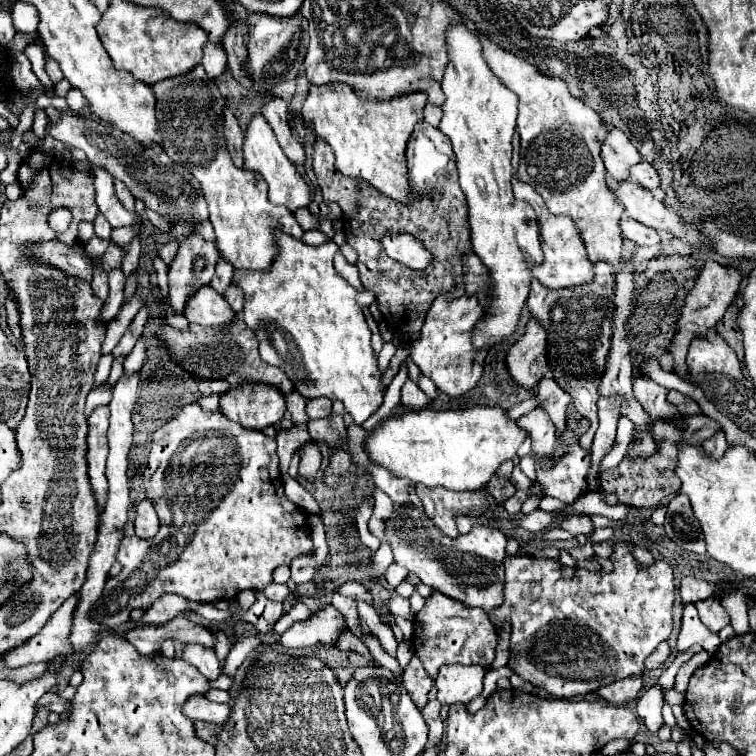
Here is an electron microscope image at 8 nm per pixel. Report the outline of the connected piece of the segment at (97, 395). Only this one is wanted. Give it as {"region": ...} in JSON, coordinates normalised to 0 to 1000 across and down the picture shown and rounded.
{"region":[[[134,509],[128,512],[126,517],[120,517],[115,522],[115,533],[112,533],[112,552],[120,549],[120,544],[128,538],[128,536],[142,536],[144,533],[144,525],[147,525],[147,515],[142,509]]]}

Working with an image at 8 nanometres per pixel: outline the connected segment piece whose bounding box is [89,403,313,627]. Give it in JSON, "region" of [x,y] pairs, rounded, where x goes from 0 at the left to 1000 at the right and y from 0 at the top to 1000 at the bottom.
{"region":[[[250,533],[239,541],[239,546],[226,554],[224,560],[218,560],[213,567],[208,567],[202,573],[202,586],[200,586],[200,597],[197,597],[197,607],[194,607],[194,618],[189,620],[189,639],[192,639],[192,652],[197,657],[197,663],[202,665],[208,681],[210,681],[210,702],[202,713],[160,713],[157,729],[155,729],[155,742],[163,747],[160,758],[155,763],[144,763],[139,769],[139,779],[136,787],[128,792],[128,800],[123,800],[123,806],[118,808],[118,816],[123,816],[131,827],[139,829],[157,829],[163,824],[171,821],[171,811],[176,806],[197,806],[200,798],[218,787],[218,784],[229,784],[229,787],[239,787],[250,795],[263,795],[263,798],[279,798],[279,795],[292,795],[292,792],[311,792],[311,787],[316,787],[324,779],[332,782],[348,782],[351,774],[356,774],[361,769],[361,753],[374,747],[374,745],[385,745],[390,737],[396,734],[409,734],[414,729],[414,716],[411,716],[411,705],[409,705],[409,692],[406,692],[406,681],[403,676],[390,668],[388,663],[382,663],[374,652],[374,636],[372,636],[372,626],[369,626],[369,610],[366,610],[366,599],[364,599],[364,581],[351,578],[345,570],[335,570],[335,567],[324,567],[308,557],[303,557],[300,552],[295,552],[290,544],[287,546],[274,546],[269,544],[261,533]]]}

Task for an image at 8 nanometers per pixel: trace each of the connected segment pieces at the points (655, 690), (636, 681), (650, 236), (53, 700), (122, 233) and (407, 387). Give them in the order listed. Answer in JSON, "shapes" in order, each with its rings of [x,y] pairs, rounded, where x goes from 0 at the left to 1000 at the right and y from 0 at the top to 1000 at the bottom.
{"shapes":[[[[872,906],[856,911],[856,914],[843,925],[843,946],[848,948],[851,959],[853,959],[861,970],[869,970],[872,962],[877,959],[874,933],[877,933],[877,919],[874,919]]],[[[837,893],[832,898],[821,898],[813,901],[808,906],[800,906],[790,914],[790,919],[800,927],[806,927],[808,933],[832,933],[835,927],[840,927],[845,922],[851,911],[851,898],[848,893]]],[[[835,287],[821,290],[821,306],[840,324],[866,324],[866,321],[874,319],[874,313],[872,313],[872,308],[866,303],[858,303],[858,300],[837,292]]],[[[60,917],[60,919],[54,922],[54,927],[49,927],[49,938],[52,938],[52,935],[60,935],[60,938],[73,940],[73,943],[81,946],[86,938],[94,938],[94,930],[86,927],[86,925],[81,925],[75,917]]],[[[157,300],[157,303],[149,303],[147,306],[147,319],[152,324],[160,324],[160,329],[165,329],[173,321],[173,316],[179,313],[179,306],[181,306],[181,300]]],[[[538,501],[530,515],[530,530],[541,538],[558,540],[567,533],[569,528],[554,515],[552,507]]]]}

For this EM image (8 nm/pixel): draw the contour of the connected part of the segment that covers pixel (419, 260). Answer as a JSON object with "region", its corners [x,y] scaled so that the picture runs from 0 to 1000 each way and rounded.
{"region":[[[515,306],[507,316],[504,324],[509,329],[509,335],[528,345],[530,351],[538,351],[544,356],[565,356],[570,351],[573,337],[562,329],[562,324],[557,324],[557,319],[541,308],[522,308]]]}

